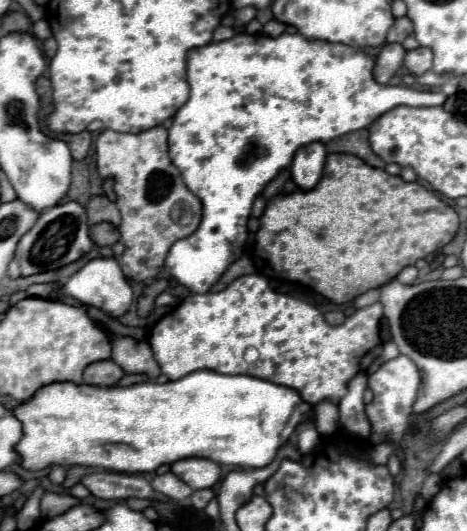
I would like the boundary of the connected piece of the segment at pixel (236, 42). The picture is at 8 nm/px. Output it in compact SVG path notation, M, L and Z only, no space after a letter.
M241 32L241 34L233 36L231 40L211 42L207 46L201 46L201 48L195 48L195 50L189 52L189 58L187 58L187 82L191 86L191 94L189 94L189 100L173 116L173 124L169 128L169 156L171 156L171 162L179 168L185 186L189 190L193 190L193 194L197 194L197 198L203 202L203 220L201 220L199 228L191 236L177 240L171 246L171 250L169 250L167 258L165 258L165 270L179 284L189 288L191 292L209 292L211 290L211 286L229 268L229 264L233 264L243 252L243 246L247 242L247 220L249 220L249 214L251 214L253 200L263 192L263 188L281 170L291 166L291 160L293 160L295 152L301 146L307 146L309 142L323 142L325 144L325 142L329 142L329 140L333 140L337 136L343 136L347 132L363 130L363 128L371 126L379 116L383 116L385 112L389 112L391 108L401 106L401 104L405 104L405 106L443 106L445 100L447 100L447 94L443 94L443 92L419 92L419 90L413 90L413 88L407 88L407 86L383 86L383 84L377 84L375 78L373 78L373 66L375 66L373 58L369 54L365 54L363 50L359 50L359 48L351 48L351 46L345 46L345 44L333 44L333 42L325 42L325 40L307 40L301 34L297 34L297 32L283 32L277 38L271 38L271 36L265 36L265 34Z

